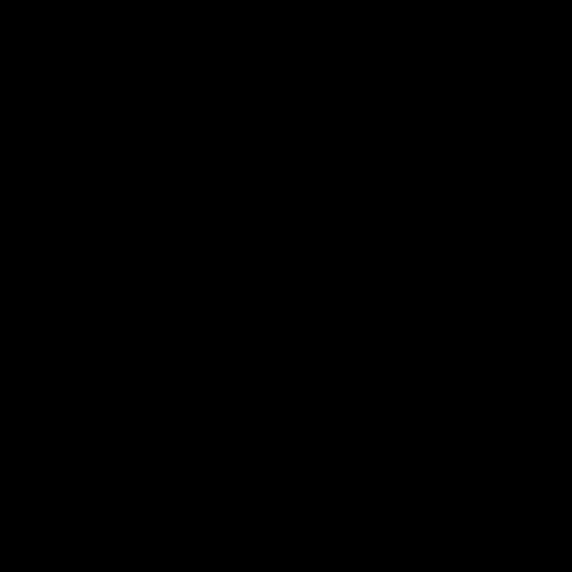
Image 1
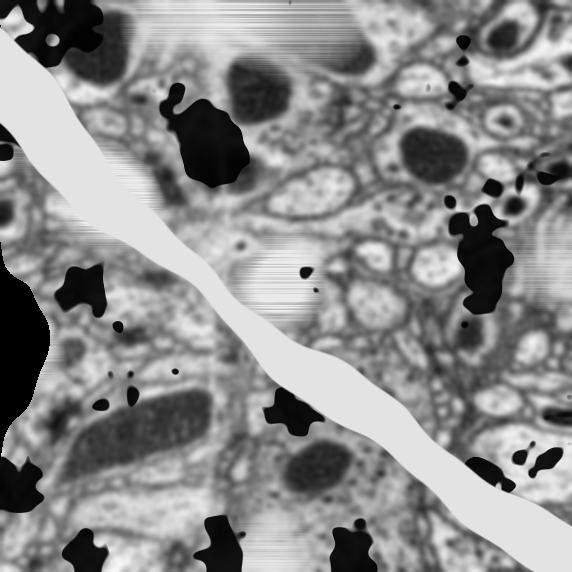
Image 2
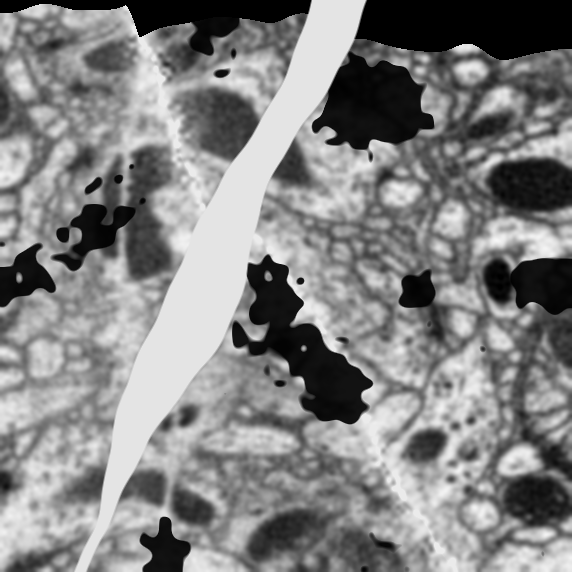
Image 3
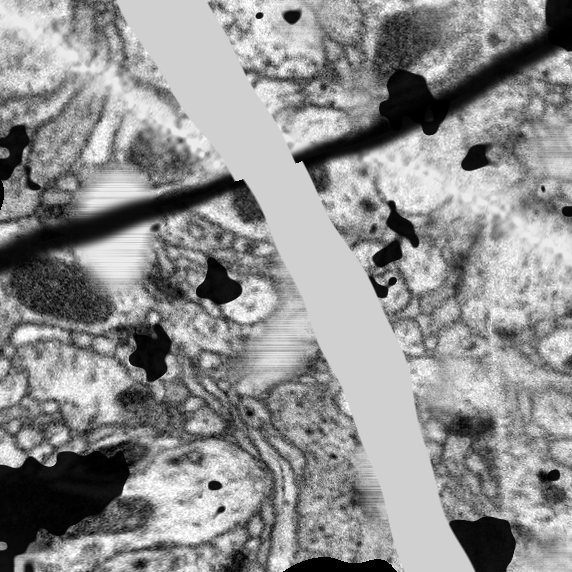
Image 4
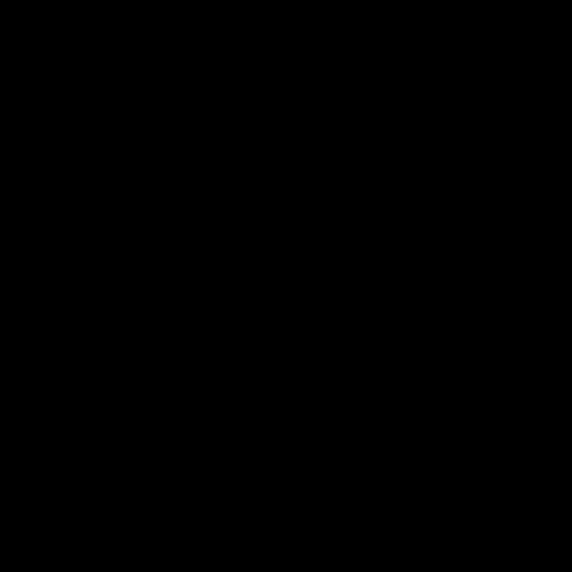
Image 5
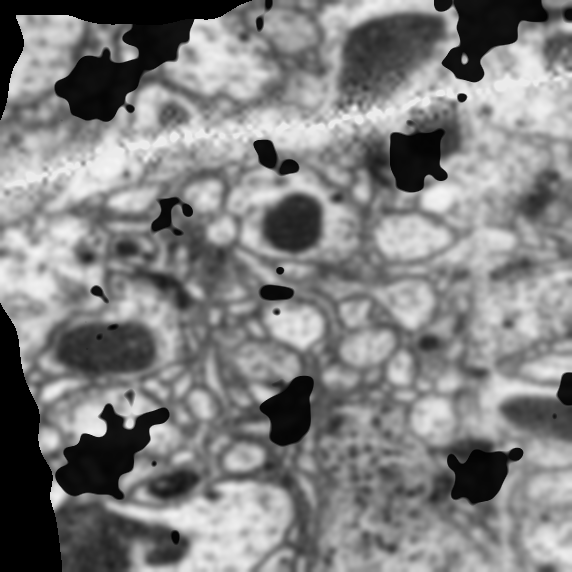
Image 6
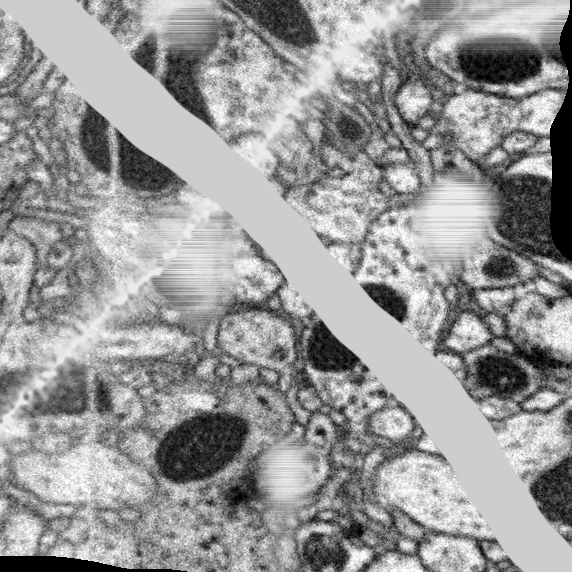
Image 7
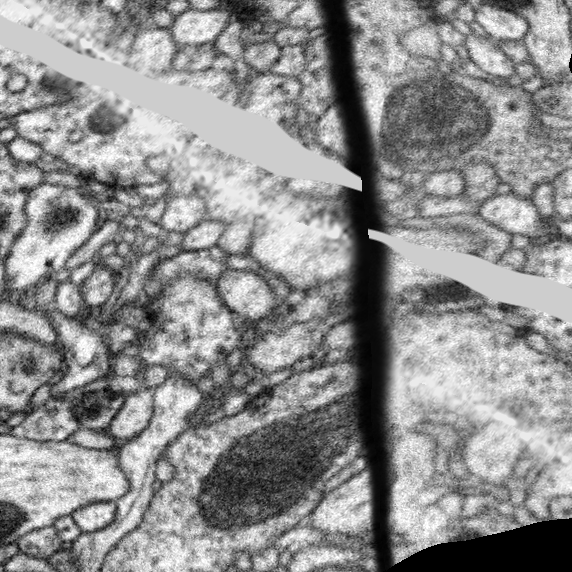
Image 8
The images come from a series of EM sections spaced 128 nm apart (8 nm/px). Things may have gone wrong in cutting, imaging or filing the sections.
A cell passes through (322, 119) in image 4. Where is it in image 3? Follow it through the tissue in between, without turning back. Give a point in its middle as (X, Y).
(393, 193)

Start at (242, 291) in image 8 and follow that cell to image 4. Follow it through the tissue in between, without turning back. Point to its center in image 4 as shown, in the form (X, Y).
(244, 300)

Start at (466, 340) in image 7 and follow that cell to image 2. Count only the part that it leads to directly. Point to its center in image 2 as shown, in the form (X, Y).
(531, 348)

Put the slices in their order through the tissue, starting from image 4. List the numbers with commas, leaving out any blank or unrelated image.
4, 6, 2, 7, 3, 8

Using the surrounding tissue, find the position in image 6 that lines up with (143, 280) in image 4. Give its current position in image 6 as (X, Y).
(195, 323)

